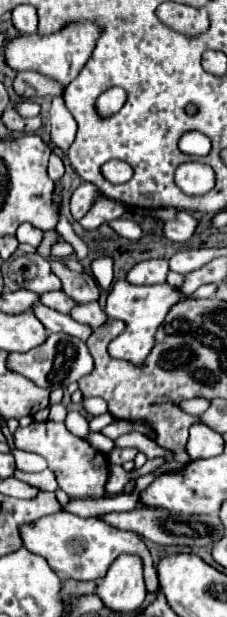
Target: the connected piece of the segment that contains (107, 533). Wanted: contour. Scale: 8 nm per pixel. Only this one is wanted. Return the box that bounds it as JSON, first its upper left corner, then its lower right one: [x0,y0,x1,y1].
[20,511,158,593]

